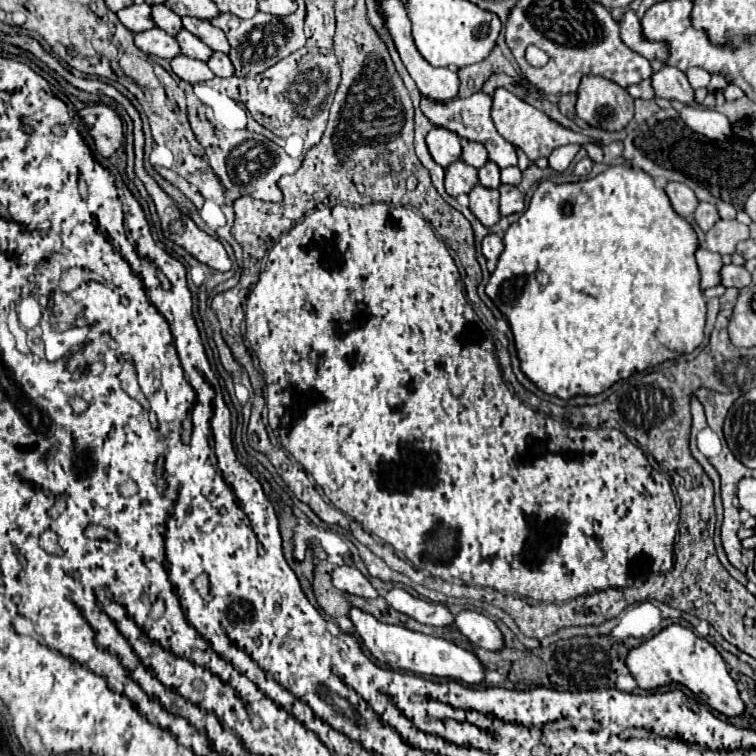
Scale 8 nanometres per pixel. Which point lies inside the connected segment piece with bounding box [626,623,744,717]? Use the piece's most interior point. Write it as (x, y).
(675, 655)

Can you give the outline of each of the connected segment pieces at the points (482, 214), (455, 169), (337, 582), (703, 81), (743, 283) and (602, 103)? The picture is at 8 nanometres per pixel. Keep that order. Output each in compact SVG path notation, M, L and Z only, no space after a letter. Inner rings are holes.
M476 185L470 193L470 211L478 217L478 221L486 227L492 227L500 221L498 211L498 189L486 189L482 185Z
M458 159L446 167L444 185L452 197L458 197L460 193L468 193L476 183L478 183L478 171L472 165L464 163L462 159Z
M354 565L336 567L332 571L332 583L340 591L346 591L346 593L352 593L358 597L366 597L366 599L378 597L378 591L370 585L370 581Z
M688 69L686 75L688 75L688 81L690 81L690 85L692 85L694 89L706 87L706 85L710 83L710 77L712 77L712 75L710 75L708 71L704 71L704 69Z
M724 265L722 269L722 285L724 287L748 287L752 283L752 275L746 267L736 267L736 265Z
M582 77L576 97L576 113L590 127L620 131L634 117L634 99L626 89L604 77Z

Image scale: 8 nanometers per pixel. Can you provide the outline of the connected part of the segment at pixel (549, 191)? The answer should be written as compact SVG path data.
M612 165L596 177L576 183L558 185L552 181L542 181L534 191L528 209L504 233L504 247L506 249L498 259L498 267L486 285L486 295L494 301L494 305L504 313L510 323L522 371L538 389L548 395L556 395L560 399L570 399L574 395L598 395L612 387L616 381L628 379L632 373L660 365L668 359L678 359L684 353L692 353L704 339L706 301L700 289L700 271L696 265L696 251L700 247L696 231L684 217L680 217L672 209L666 191L656 187L652 177L642 169Z

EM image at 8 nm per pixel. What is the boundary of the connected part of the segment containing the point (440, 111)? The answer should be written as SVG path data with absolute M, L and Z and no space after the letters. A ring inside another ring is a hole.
M474 93L474 95L468 97L468 99L456 99L456 101L448 103L448 105L436 105L436 103L428 101L426 97L422 97L422 101L424 101L424 113L428 113L428 119L430 119L434 125L444 127L444 129L450 129L450 131L458 133L460 137L464 137L464 139L468 139L468 141L480 141L482 145L486 145L488 159L494 161L500 169L518 163L514 145L508 143L508 141L496 131L492 119L490 119L492 99L490 99L486 93Z

